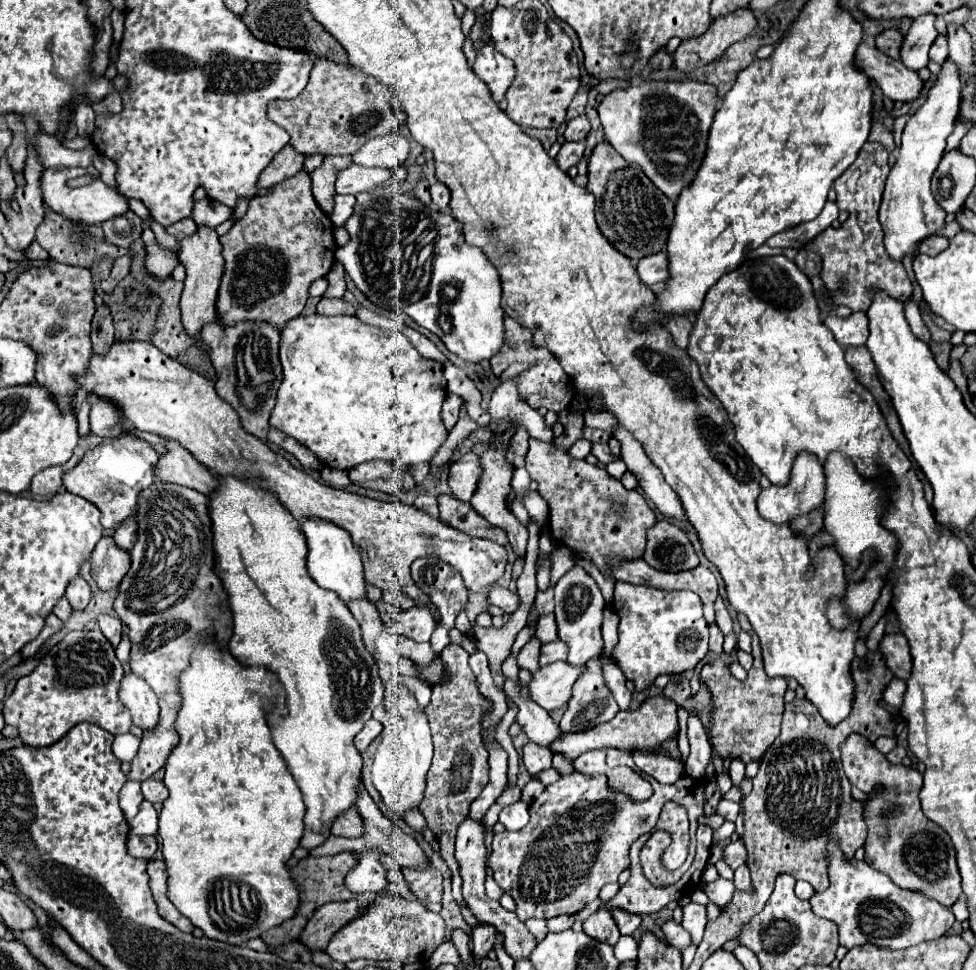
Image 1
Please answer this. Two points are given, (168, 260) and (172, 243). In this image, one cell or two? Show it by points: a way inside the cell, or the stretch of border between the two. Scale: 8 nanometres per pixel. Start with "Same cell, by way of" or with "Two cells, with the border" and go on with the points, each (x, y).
Two cells, with the border (145, 226), (151, 228), (151, 230), (154, 232), (156, 236), (157, 242), (161, 246), (164, 246), (169, 250), (179, 250)

